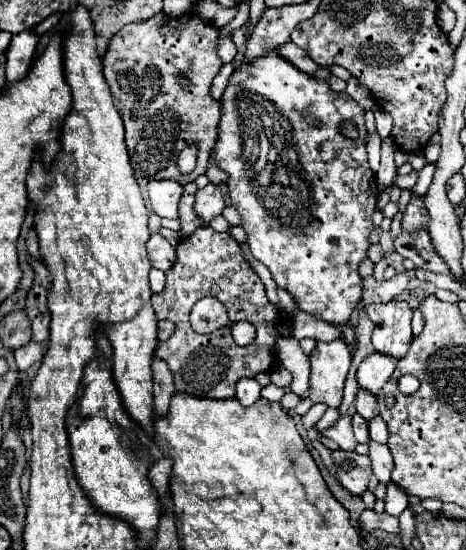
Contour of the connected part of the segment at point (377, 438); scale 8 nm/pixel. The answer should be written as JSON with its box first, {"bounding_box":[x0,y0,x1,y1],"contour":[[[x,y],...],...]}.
{"bounding_box":[368,416,388,444],"contour":[[[376,416],[376,418],[370,420],[368,424],[370,424],[370,438],[372,438],[374,442],[386,444],[386,440],[388,440],[388,428],[386,428],[386,422],[384,422],[380,416]]]}

